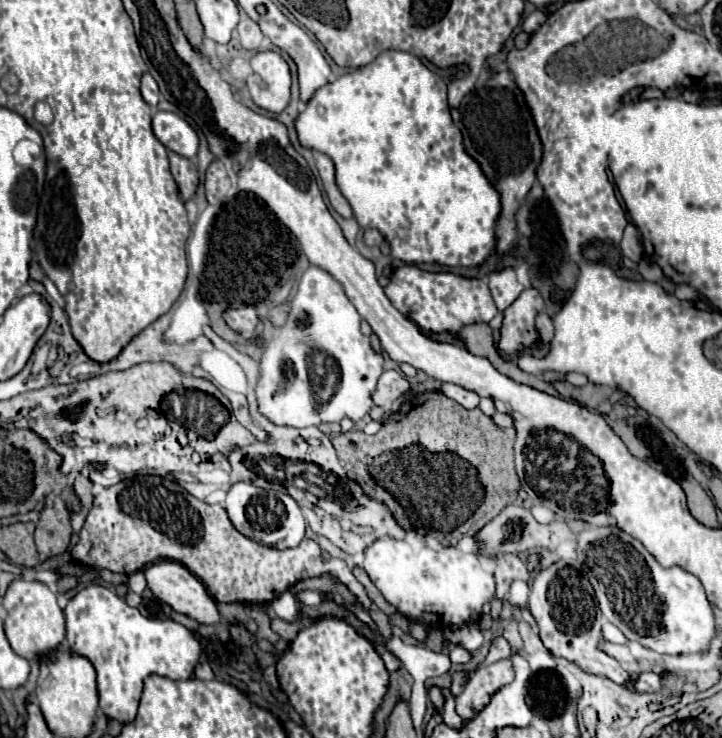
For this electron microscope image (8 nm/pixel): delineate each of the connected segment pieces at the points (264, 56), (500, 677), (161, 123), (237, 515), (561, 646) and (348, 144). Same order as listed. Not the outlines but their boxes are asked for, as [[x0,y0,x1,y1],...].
[[246,51,290,113],[456,659,512,719],[152,111,200,159],[224,483,306,549],[528,559,660,693],[296,51,502,267]]

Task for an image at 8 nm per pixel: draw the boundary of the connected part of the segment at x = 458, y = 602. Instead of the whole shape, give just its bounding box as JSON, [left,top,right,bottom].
[364,539,496,625]

